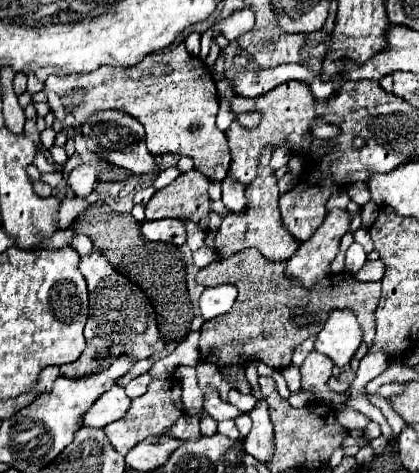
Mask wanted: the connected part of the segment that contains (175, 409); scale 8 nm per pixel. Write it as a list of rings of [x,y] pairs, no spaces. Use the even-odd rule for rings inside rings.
[[[171,376],[171,380],[151,378],[151,384],[149,384],[147,392],[141,398],[135,398],[131,402],[131,410],[121,420],[107,424],[105,434],[111,440],[113,448],[121,456],[127,456],[129,448],[137,446],[141,440],[145,440],[149,436],[165,434],[183,414],[185,414],[185,410],[183,410],[183,402],[181,402],[181,382],[173,376]]]

